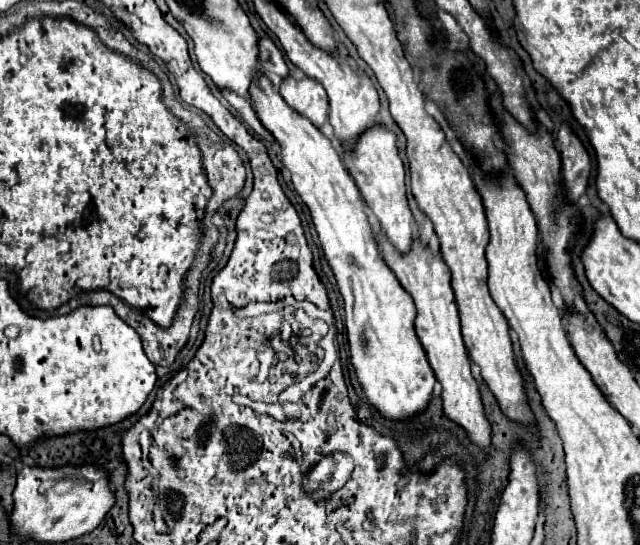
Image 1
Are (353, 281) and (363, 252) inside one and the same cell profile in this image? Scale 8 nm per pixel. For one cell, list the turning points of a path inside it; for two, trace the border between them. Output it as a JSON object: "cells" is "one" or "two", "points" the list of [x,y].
{"cells":"one","points":[[368,272]]}

